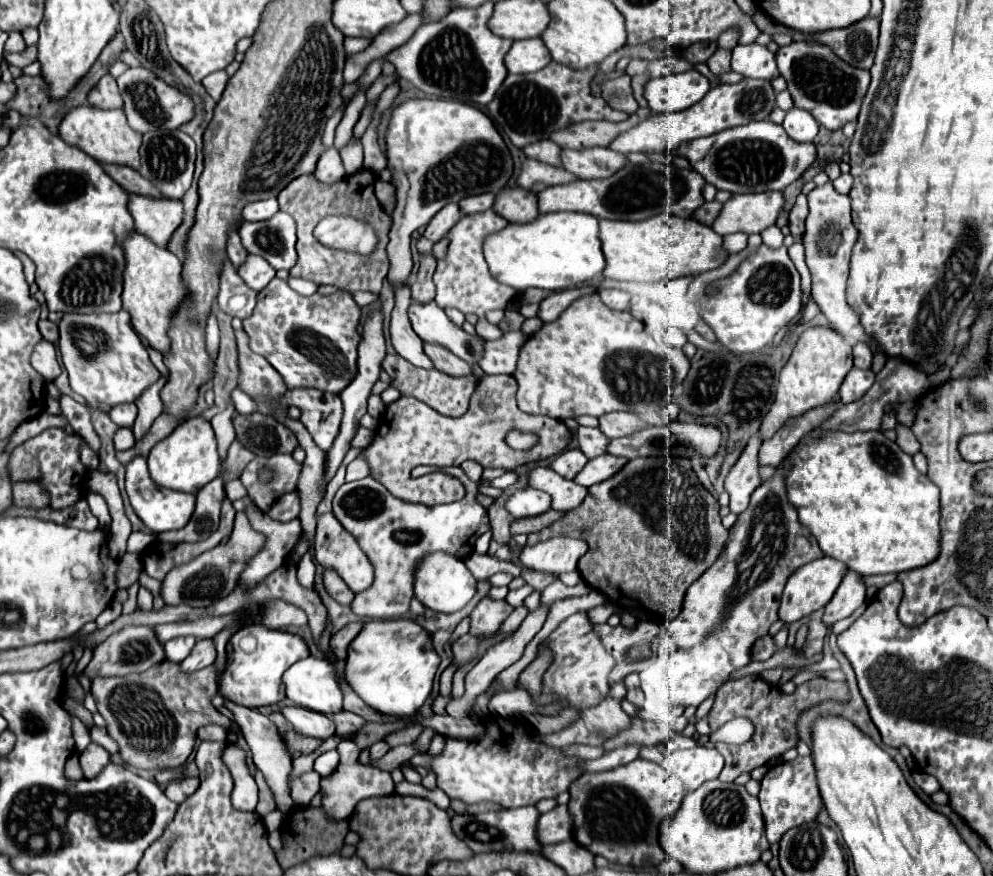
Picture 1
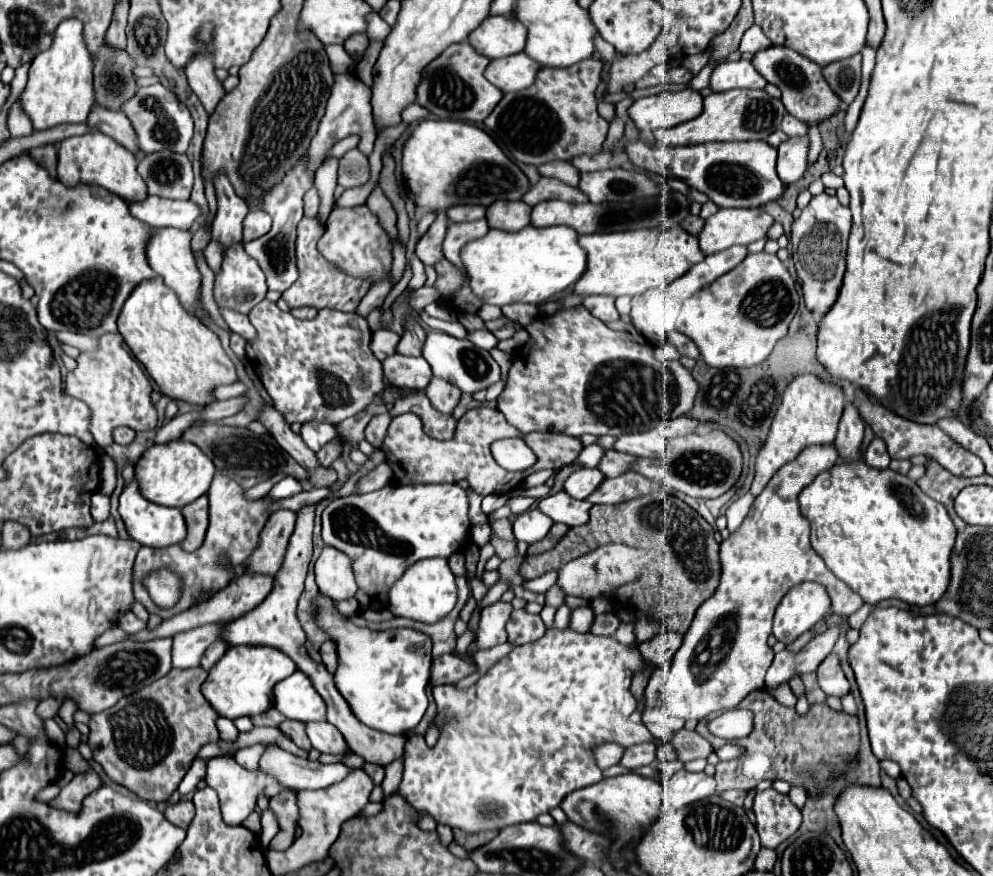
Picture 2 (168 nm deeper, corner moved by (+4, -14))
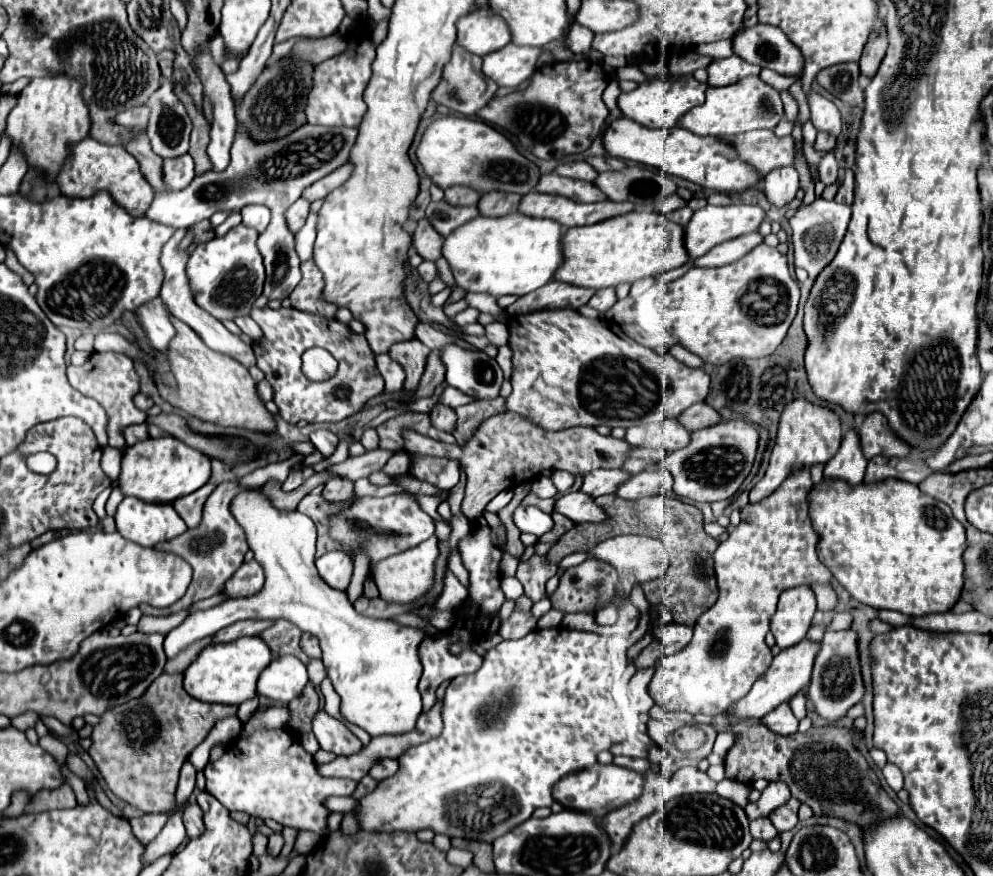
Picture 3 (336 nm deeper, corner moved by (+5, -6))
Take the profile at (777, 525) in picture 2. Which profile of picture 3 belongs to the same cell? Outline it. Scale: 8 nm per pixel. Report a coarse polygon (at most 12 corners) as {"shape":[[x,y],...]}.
{"shape":[[809,470],[713,554],[719,598],[649,694],[723,714],[765,674],[783,590],[829,584]]}

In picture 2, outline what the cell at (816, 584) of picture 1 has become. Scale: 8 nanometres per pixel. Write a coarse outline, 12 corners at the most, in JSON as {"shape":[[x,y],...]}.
{"shape":[[804,582],[776,608],[774,636],[790,644],[830,612],[822,584]]}

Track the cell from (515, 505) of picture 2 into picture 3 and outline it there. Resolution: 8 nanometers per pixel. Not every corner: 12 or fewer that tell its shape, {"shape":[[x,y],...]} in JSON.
{"shape":[[539,476],[531,488],[539,498],[555,498],[559,492],[551,478]]}

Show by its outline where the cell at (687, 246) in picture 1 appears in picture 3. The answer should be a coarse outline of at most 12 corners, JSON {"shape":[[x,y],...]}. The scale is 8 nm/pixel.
{"shape":[[650,206],[563,232],[555,280],[609,288],[689,260]]}

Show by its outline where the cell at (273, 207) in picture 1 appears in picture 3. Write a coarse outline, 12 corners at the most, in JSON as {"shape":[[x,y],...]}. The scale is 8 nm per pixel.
{"shape":[[263,204],[241,210],[243,224],[265,232],[271,210]]}

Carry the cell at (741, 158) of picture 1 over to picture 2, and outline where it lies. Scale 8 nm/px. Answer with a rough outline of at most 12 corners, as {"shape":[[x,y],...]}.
{"shape":[[638,140],[632,164],[680,178],[716,206],[782,198],[768,142],[662,146]]}

